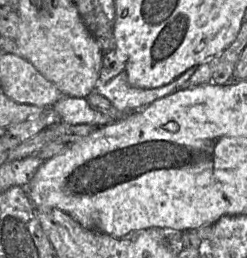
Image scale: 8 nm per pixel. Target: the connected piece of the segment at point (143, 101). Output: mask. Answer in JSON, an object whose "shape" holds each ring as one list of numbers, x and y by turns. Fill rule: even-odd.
{"shape":[[197,66,192,67,171,83,153,89,131,86,128,83,127,74,124,70,106,84,98,84,94,91,108,99,120,113,120,116,126,116,145,108,154,101,178,89,184,88,184,83,189,80,196,69]]}

